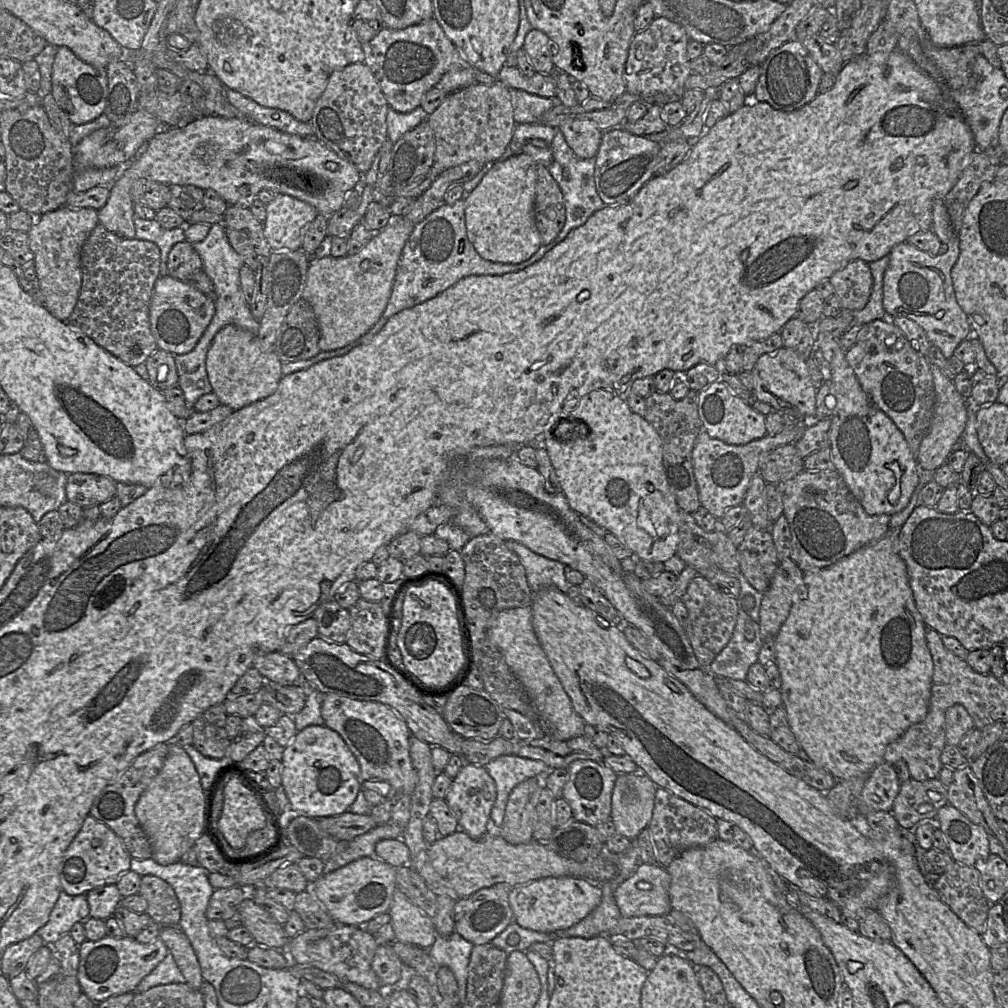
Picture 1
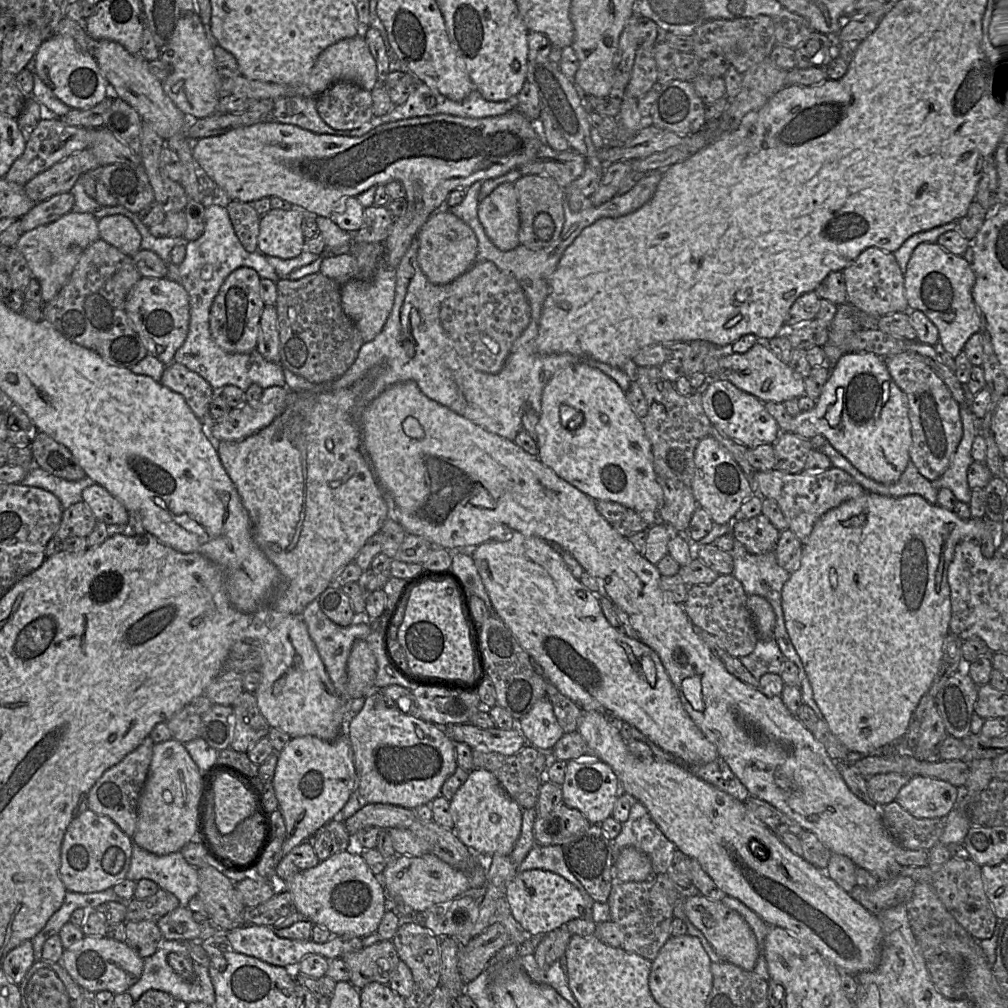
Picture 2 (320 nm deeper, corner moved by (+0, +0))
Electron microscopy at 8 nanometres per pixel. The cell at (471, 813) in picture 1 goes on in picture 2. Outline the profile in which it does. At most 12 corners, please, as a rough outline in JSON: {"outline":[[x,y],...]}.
{"outline":[[474,768],[450,801],[477,855],[509,856],[522,808]]}

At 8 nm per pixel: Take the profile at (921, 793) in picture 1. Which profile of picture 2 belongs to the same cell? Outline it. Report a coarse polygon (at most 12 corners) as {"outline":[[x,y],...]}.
{"outline":[[914,776],[894,801],[915,818],[943,818],[957,797],[948,782]]}

